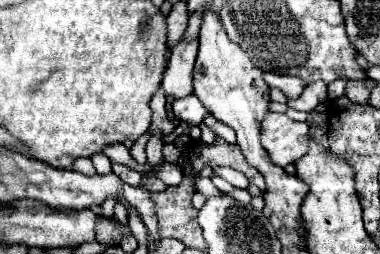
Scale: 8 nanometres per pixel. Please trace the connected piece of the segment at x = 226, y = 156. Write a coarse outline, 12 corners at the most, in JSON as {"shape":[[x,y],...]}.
{"shape":[[194,142],[188,150],[194,174],[206,164],[244,172],[260,190],[264,176],[244,160],[236,144]]}

